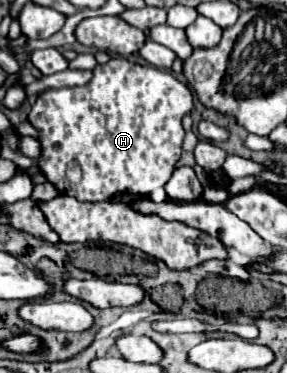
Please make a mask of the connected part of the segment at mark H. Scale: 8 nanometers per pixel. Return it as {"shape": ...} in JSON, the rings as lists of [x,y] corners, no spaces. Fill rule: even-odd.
{"shape":[[[117,56],[117,58],[111,58],[105,64],[97,64],[95,70],[93,70],[93,78],[85,84],[85,86],[75,86],[75,88],[57,88],[57,90],[47,90],[47,92],[41,92],[31,108],[31,112],[27,114],[27,120],[37,128],[39,136],[39,144],[41,144],[41,154],[39,158],[35,160],[39,170],[45,174],[45,178],[65,196],[73,196],[77,200],[83,200],[83,202],[105,202],[105,200],[111,200],[115,196],[121,196],[123,192],[131,192],[131,194],[141,194],[141,196],[147,196],[150,194],[150,198],[155,202],[162,202],[167,199],[167,194],[163,187],[167,184],[167,180],[171,178],[173,170],[175,170],[175,164],[179,162],[181,158],[181,144],[183,144],[183,138],[185,138],[185,130],[181,126],[181,118],[185,114],[189,114],[193,108],[193,94],[191,90],[187,88],[187,84],[179,82],[177,78],[173,78],[171,74],[167,72],[161,72],[157,70],[155,66],[151,64],[139,64],[139,62],[131,62],[127,58]],[[70,164],[75,164],[81,169],[81,182],[71,183],[67,182],[67,170]]]}

